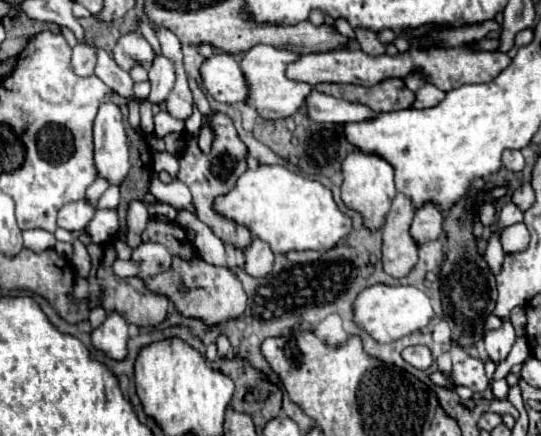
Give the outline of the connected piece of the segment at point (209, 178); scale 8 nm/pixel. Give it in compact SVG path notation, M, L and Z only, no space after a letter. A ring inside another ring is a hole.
M213 113L213 115L203 115L203 125L207 125L213 129L215 139L211 145L211 153L203 153L197 145L197 137L185 137L185 149L179 155L179 173L177 179L183 181L191 195L193 195L193 203L197 209L197 217L221 239L227 241L235 247L247 247L251 241L251 233L247 231L247 227L237 225L235 221L219 215L215 211L215 199L219 195L227 195L227 191L231 191L231 187L235 187L237 179L247 171L247 147L245 143L239 139L233 121L225 115L225 113Z

